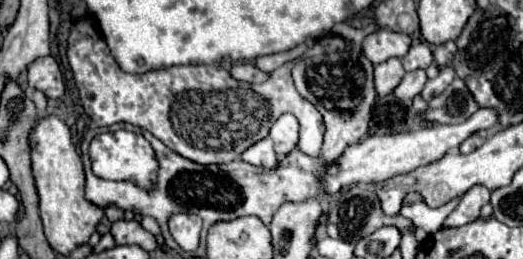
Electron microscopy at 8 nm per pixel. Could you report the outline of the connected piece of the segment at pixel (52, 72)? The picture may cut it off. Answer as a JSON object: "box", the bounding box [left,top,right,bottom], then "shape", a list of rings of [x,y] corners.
{"box":[28,57,64,98],"shape":[[[38,57],[28,65],[28,85],[40,89],[46,97],[61,98],[64,81],[60,64],[54,57]]]}

